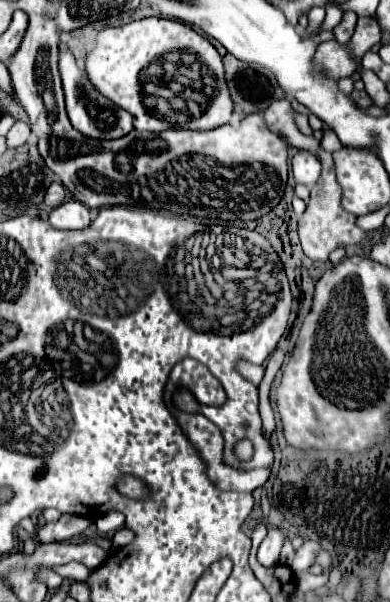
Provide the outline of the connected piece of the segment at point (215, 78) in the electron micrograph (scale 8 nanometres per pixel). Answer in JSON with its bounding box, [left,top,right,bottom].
[85,17,233,131]

